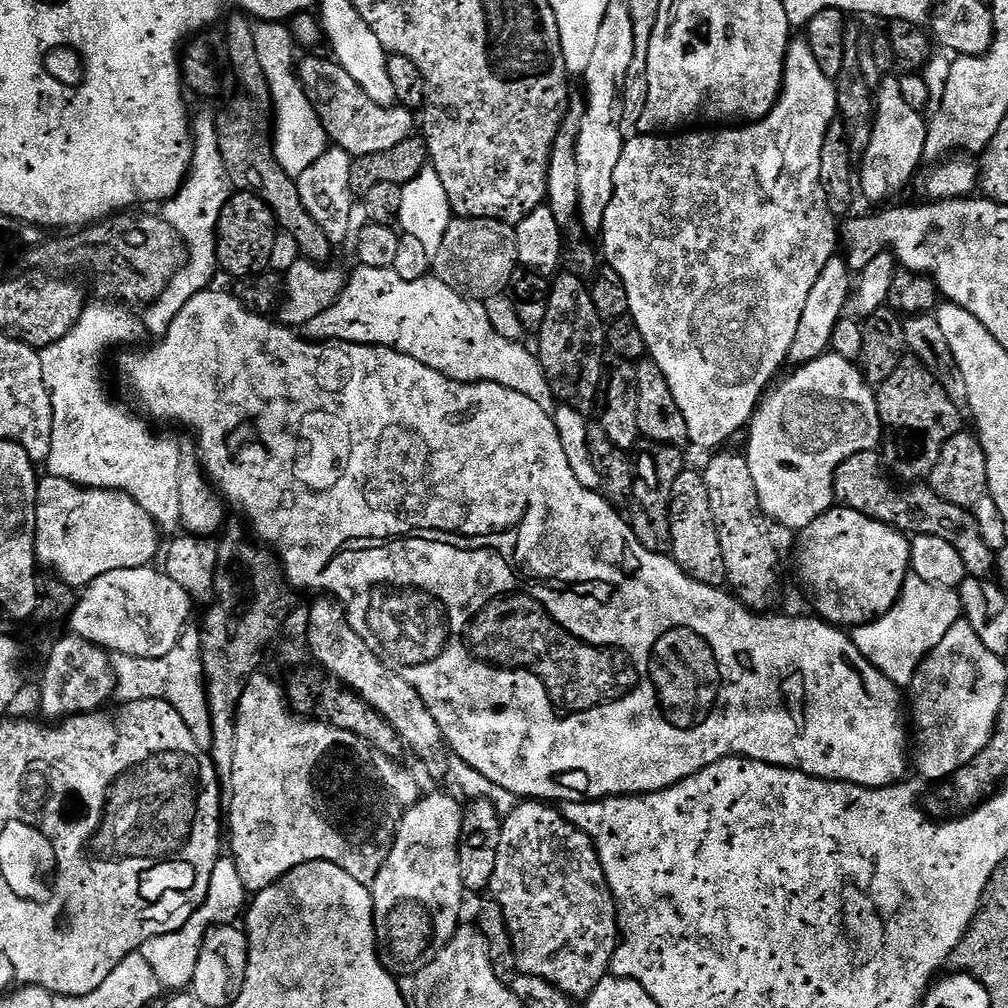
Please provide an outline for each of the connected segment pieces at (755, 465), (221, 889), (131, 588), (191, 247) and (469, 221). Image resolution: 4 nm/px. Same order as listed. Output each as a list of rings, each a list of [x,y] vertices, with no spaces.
[[[825,354],[792,371],[796,372],[775,385],[776,392],[769,391],[756,405],[756,412],[746,428],[746,455],[764,515],[769,521],[776,523],[777,520],[784,528],[799,530],[810,526],[814,518],[833,507],[838,466],[842,466],[846,458],[854,458],[854,454],[876,452],[882,444],[882,429],[873,385],[864,379],[863,371],[853,361]]]
[[[221,858],[214,866],[214,874],[210,878],[210,890],[206,898],[198,906],[198,910],[182,926],[182,930],[174,930],[170,934],[162,934],[150,938],[140,947],[142,958],[150,962],[150,970],[158,978],[161,989],[176,988],[172,990],[184,990],[189,987],[194,978],[194,966],[198,966],[198,954],[204,945],[204,935],[209,928],[222,924],[232,924],[241,919],[246,908],[246,896],[244,900],[244,880],[240,877],[240,868],[232,860]]]
[[[156,566],[147,568],[131,568],[130,570],[110,570],[110,574],[102,574],[102,578],[94,578],[88,587],[79,593],[76,608],[68,617],[66,624],[70,626],[71,635],[80,636],[86,642],[103,648],[112,654],[133,656],[134,658],[162,658],[178,646],[189,627],[188,619],[192,616],[194,601],[188,592],[178,586],[164,570]]]
[[[200,112],[191,117],[192,130],[192,165],[184,184],[171,200],[163,201],[162,215],[182,238],[188,250],[188,259],[174,274],[170,286],[154,303],[147,305],[142,312],[142,323],[153,337],[159,338],[170,330],[170,322],[182,314],[182,306],[190,302],[200,292],[209,291],[212,279],[218,273],[216,262],[216,227],[218,218],[226,206],[230,195],[230,181],[226,174],[226,162],[222,162],[222,150],[218,150],[218,130],[216,129],[216,112]]]
[[[456,216],[442,238],[436,255],[432,257],[431,271],[437,280],[446,282],[456,292],[481,302],[489,296],[498,296],[509,291],[512,275],[519,265],[516,229],[500,220],[483,220]]]

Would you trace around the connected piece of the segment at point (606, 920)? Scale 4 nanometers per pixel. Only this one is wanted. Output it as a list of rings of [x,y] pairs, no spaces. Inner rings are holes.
[[[531,798],[517,803],[511,812],[503,817],[500,826],[500,837],[498,838],[498,858],[494,862],[494,878],[490,885],[491,899],[496,901],[498,906],[502,906],[504,915],[504,927],[508,929],[508,937],[512,940],[512,949],[516,955],[517,973],[526,976],[537,976],[546,978],[550,982],[571,998],[585,998],[591,994],[598,982],[602,982],[605,976],[609,975],[612,966],[612,956],[616,953],[618,943],[618,921],[616,919],[616,899],[612,896],[610,886],[606,882],[606,876],[600,865],[600,859],[596,853],[594,842],[585,832],[573,826],[564,817],[563,811],[559,807],[548,802],[541,802]]]

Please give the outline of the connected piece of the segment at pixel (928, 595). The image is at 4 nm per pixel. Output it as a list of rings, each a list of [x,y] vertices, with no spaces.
[[[909,574],[896,605],[877,620],[851,629],[850,635],[854,646],[858,646],[860,653],[883,676],[890,678],[890,682],[897,686],[908,686],[930,650],[934,650],[934,646],[946,638],[946,630],[950,630],[950,626],[957,624],[961,618],[960,594],[957,589],[922,582],[922,578]]]

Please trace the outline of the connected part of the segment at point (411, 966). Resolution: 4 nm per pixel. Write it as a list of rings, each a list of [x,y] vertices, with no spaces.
[[[440,792],[433,796],[421,795],[420,801],[411,805],[401,820],[399,817],[390,854],[370,886],[380,961],[389,972],[401,977],[411,977],[421,972],[462,924],[460,907],[464,904],[466,893],[462,886],[462,870],[458,870],[458,846],[464,813],[462,804],[459,804],[461,801],[453,796],[443,796]]]

